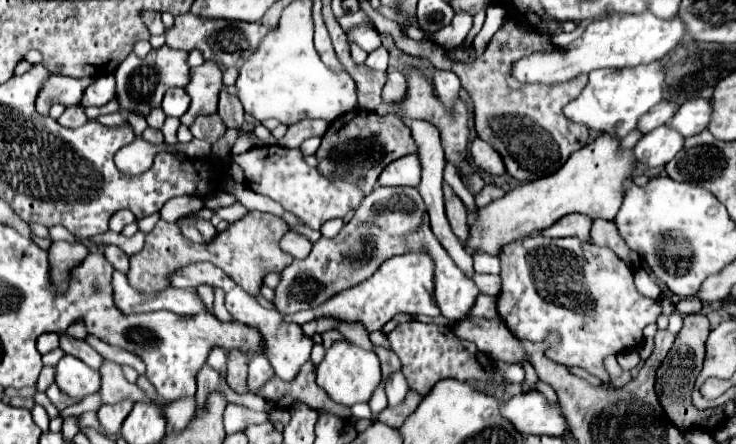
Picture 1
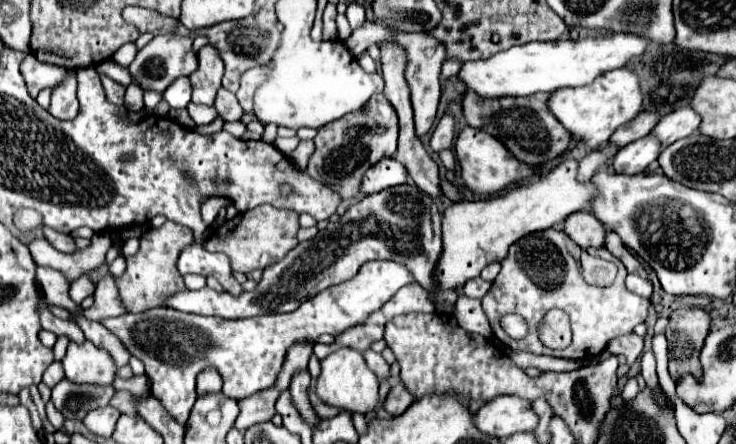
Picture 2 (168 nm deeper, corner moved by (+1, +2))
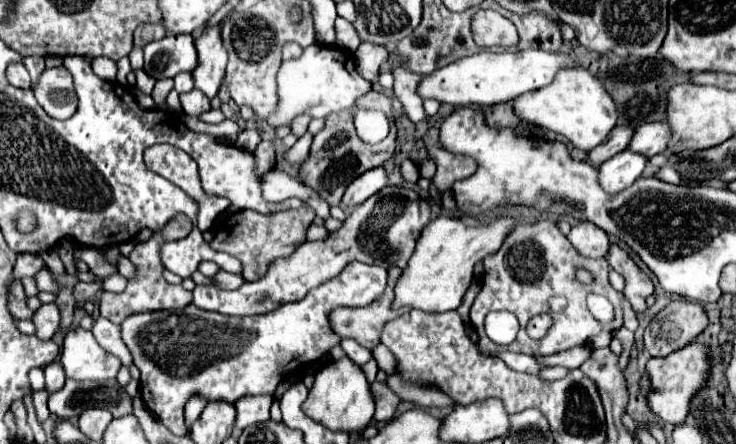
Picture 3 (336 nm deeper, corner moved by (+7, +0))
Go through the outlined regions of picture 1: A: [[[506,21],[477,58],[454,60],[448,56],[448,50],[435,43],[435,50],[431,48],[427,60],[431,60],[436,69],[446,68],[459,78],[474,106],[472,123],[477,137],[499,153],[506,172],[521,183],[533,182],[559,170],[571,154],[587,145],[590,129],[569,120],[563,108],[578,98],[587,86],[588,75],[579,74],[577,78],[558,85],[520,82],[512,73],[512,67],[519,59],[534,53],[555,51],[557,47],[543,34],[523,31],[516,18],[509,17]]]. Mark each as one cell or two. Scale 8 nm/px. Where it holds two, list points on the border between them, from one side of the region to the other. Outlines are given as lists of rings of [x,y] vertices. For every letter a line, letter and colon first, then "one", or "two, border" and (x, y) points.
A: one

